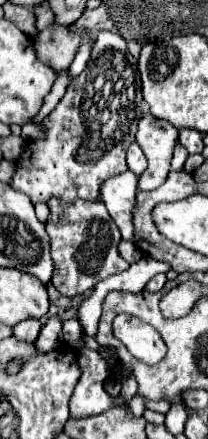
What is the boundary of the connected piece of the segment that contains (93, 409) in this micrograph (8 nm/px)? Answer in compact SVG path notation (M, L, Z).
M82 349L78 353L78 363L82 377L72 395L70 415L96 415L112 407L112 403L124 403L122 397L110 397L104 391L104 381L110 377L111 371L100 353Z

